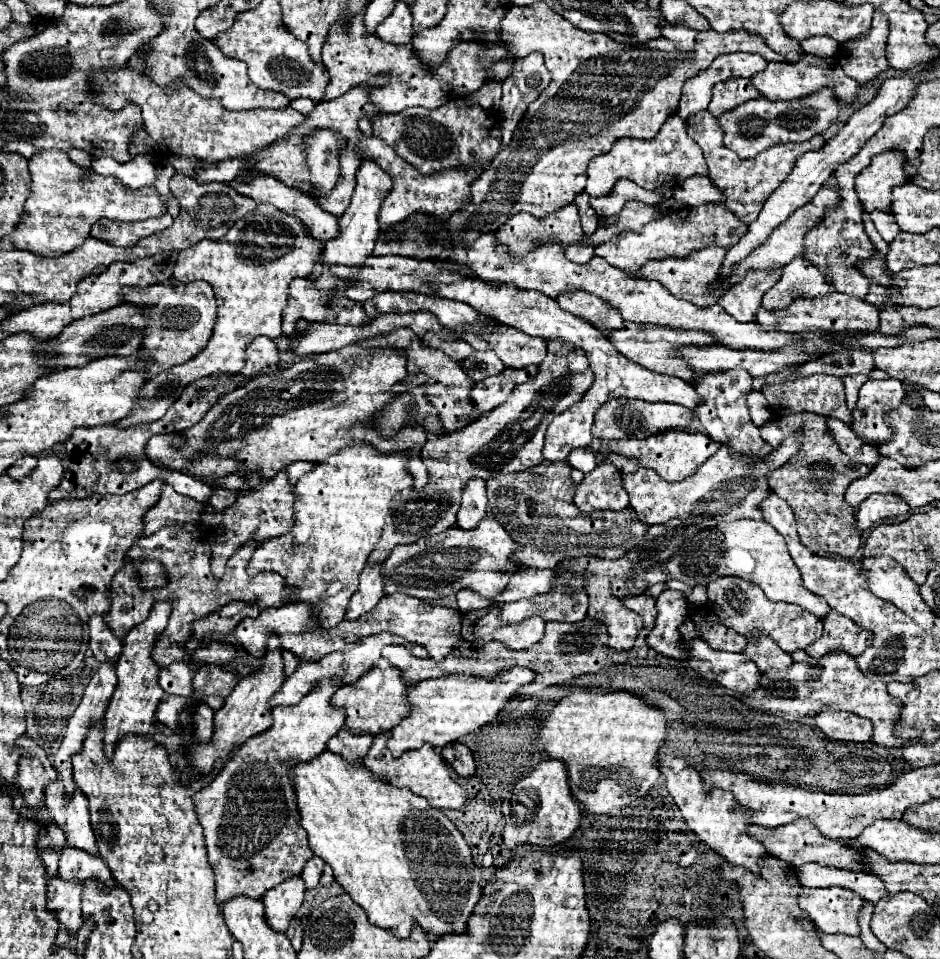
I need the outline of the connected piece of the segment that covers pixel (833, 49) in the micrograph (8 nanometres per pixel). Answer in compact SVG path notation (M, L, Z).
M810 38L810 40L800 42L800 46L806 54L814 54L820 58L828 58L828 56L838 54L838 44L832 38Z

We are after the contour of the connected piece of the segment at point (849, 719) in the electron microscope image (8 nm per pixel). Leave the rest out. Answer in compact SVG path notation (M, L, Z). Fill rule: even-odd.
M822 710L820 716L814 716L816 726L832 740L846 742L868 742L872 736L872 724L850 712L828 712Z

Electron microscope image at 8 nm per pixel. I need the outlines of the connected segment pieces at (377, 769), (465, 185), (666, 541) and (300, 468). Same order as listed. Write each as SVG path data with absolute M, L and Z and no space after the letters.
M388 732L376 734L376 738L372 740L372 748L368 750L368 756L364 758L364 766L368 766L376 778L384 778L398 788L402 788L402 786L410 788L414 794L424 796L428 800L428 804L432 804L434 808L460 810L468 804L466 790L462 788L462 784L458 784L458 780L452 774L452 768L446 764L446 760L440 754L436 754L436 750L430 744L424 744L418 750L404 752L404 756L394 758L388 752L386 740L388 740Z
M360 132L358 136L358 150L364 160L374 160L382 170L386 170L392 176L392 190L386 194L382 206L380 206L380 228L388 228L390 224L396 224L398 220L406 220L412 212L426 212L434 216L448 218L452 212L462 208L470 198L470 184L480 176L480 168L474 166L470 170L448 170L434 176L422 176L414 166L410 166L406 160L402 160L388 144L384 144L376 136L366 136Z
M668 520L664 524L652 526L644 534L642 542L618 560L602 560L596 556L572 558L568 570L560 570L556 584L568 584L574 590L586 590L590 596L588 614L608 624L608 646L616 650L630 650L638 632L642 630L642 618L622 616L622 596L642 594L648 586L666 582L670 578L682 580L694 588L696 584L710 584L718 576L738 576L750 580L764 590L768 600L776 598L798 604L818 618L824 618L830 612L830 606L824 598L804 588L800 570L794 566L784 538L764 520L734 520L730 524L718 526L684 526L682 520Z
M294 462L294 464L290 464L290 466L286 468L286 470L290 472L290 482L292 482L292 484L296 484L296 480L312 468L310 464L314 464L314 462Z

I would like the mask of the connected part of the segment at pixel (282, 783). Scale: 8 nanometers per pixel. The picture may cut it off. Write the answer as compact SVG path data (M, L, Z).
M318 680L296 706L272 708L274 724L260 736L244 742L208 788L192 796L204 828L208 862L216 874L218 904L240 894L260 898L282 880L300 874L306 860L314 856L308 848L306 832L300 828L292 780L288 774L254 772L254 762L292 766L316 758L344 726L344 710L332 706L332 694L340 686L340 680Z

